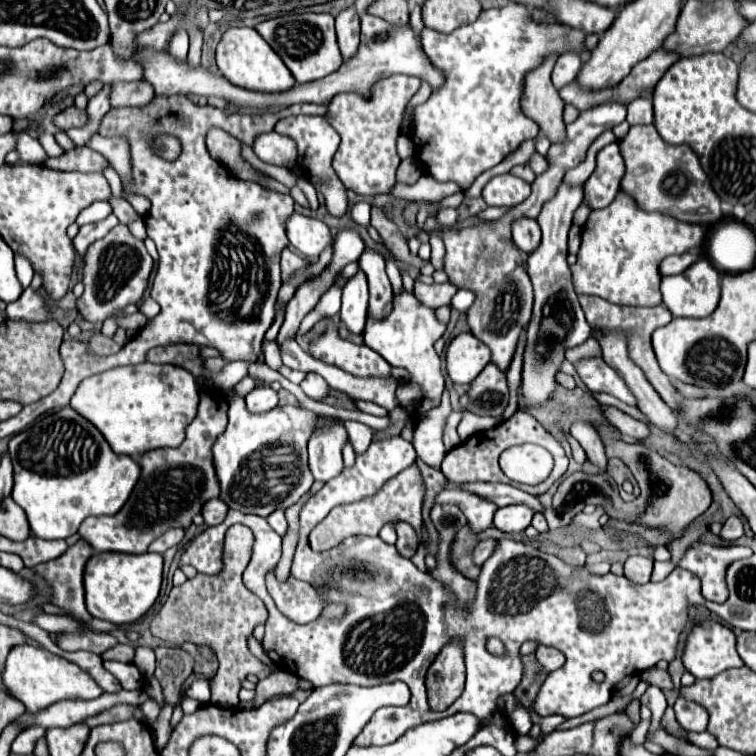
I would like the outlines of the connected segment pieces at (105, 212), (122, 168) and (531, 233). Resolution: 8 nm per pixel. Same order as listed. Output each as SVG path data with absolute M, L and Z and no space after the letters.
M96 201L90 207L86 207L84 211L80 211L76 223L78 225L88 225L88 223L98 223L102 219L106 219L112 213L112 207L108 201Z
M94 135L86 145L90 149L102 153L124 181L132 179L130 177L130 153L128 153L126 139L120 139L120 137L116 137L116 139L104 139L100 135Z
M516 219L512 223L512 237L516 247L530 255L540 245L540 227L534 219Z

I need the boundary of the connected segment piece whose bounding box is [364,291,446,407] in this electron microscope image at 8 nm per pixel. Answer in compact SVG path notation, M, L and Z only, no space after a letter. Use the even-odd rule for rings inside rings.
M404 291L402 295L394 297L394 309L386 319L368 319L364 329L364 343L380 353L392 367L404 367L410 373L410 383L416 383L422 389L424 399L430 399L434 407L438 407L440 395L444 391L444 375L440 371L440 357L434 351L434 343L440 335L444 335L444 331L446 325L438 323L434 309L420 305L414 295Z

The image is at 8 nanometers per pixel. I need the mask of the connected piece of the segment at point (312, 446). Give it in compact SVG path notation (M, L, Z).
M328 417L328 425L312 435L308 443L308 455L310 471L316 481L330 481L338 473L342 473L342 449L346 441L348 433L344 421L338 417Z

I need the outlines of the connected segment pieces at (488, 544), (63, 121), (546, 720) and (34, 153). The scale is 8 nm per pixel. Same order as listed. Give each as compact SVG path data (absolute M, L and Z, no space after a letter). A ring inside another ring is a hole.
M494 539L478 541L478 545L474 547L474 553L472 553L472 561L474 561L474 565L482 565L482 563L492 555L494 545L496 545L496 541L494 541Z
M68 107L62 113L58 113L52 123L60 129L60 131L68 131L72 127L82 127L86 123L86 111L78 109L78 107Z
M530 713L530 721L532 721L532 725L540 725L540 733L542 735L548 735L548 733L552 733L560 723L564 723L566 719L564 717L560 717L560 715L552 715L552 717L540 717L540 715L536 715L536 713Z
M26 131L20 133L16 151L20 153L20 161L22 163L44 163L48 159L48 155L42 149L42 145L34 137L30 137Z

